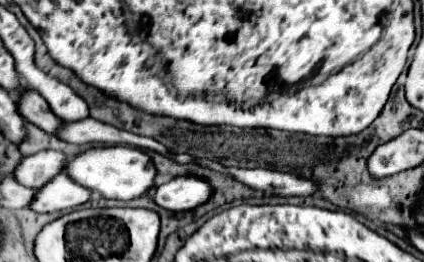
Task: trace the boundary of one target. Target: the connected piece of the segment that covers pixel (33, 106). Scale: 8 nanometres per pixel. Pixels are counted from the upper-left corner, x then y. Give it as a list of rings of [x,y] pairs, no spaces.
[[[37,91],[29,93],[29,97],[21,97],[19,109],[21,109],[21,115],[23,115],[27,121],[31,121],[33,125],[41,127],[41,129],[47,131],[47,133],[53,133],[53,135],[55,135],[55,133],[65,125],[65,121],[59,119],[59,117],[51,111],[49,103],[47,103]]]

